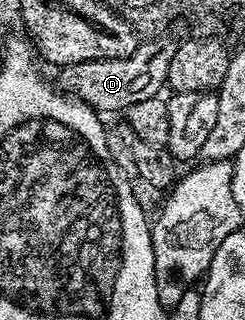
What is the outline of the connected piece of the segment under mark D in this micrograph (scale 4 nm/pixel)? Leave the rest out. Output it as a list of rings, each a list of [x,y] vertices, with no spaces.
[[[167,35],[140,40],[137,51],[133,51],[133,55],[128,57],[106,57],[96,61],[64,65],[58,70],[58,88],[70,96],[78,97],[100,115],[122,114],[133,103],[141,103],[141,99],[158,97],[167,85],[169,63],[173,60],[176,46],[174,40],[170,41],[163,36]]]

